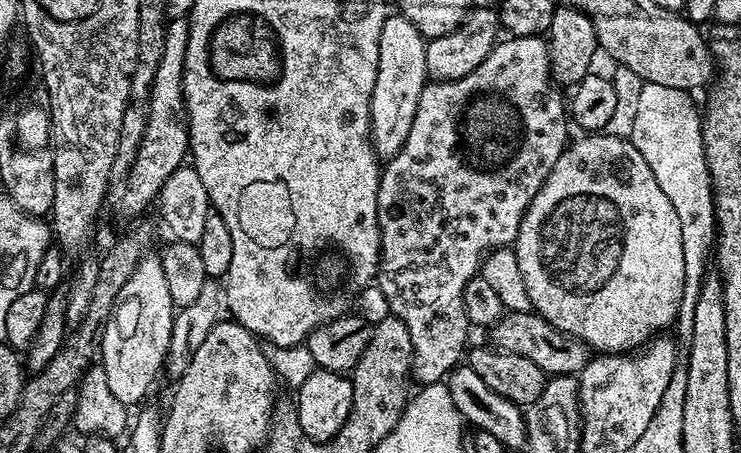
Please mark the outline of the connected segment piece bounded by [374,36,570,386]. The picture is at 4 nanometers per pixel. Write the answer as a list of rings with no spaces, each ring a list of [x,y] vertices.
[[[508,36],[501,39],[492,47],[491,54],[482,61],[466,78],[457,80],[438,80],[425,83],[422,98],[418,98],[418,114],[414,114],[414,126],[410,126],[410,134],[402,150],[394,159],[383,165],[378,186],[378,214],[376,225],[380,227],[380,267],[376,270],[375,287],[382,290],[388,299],[388,311],[406,322],[406,330],[410,330],[412,343],[412,375],[417,385],[438,384],[447,377],[453,368],[465,359],[466,349],[469,347],[468,331],[470,325],[466,318],[464,305],[464,291],[466,282],[476,277],[483,264],[485,256],[498,248],[515,245],[518,226],[538,190],[546,182],[550,170],[554,170],[554,162],[564,153],[569,143],[569,121],[566,119],[566,96],[560,92],[555,80],[552,79],[548,42],[544,36]]]

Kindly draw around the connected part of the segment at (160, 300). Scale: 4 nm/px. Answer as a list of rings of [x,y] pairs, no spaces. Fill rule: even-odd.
[[[145,255],[123,284],[111,318],[100,335],[99,363],[106,370],[114,398],[125,406],[139,405],[139,400],[151,390],[156,375],[161,375],[176,313],[160,258],[152,255]]]

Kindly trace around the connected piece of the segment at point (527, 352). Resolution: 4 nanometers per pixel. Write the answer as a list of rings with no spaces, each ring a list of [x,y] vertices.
[[[535,311],[531,312],[508,312],[497,324],[490,329],[491,347],[501,352],[518,354],[519,357],[528,358],[541,368],[545,374],[558,376],[576,376],[588,364],[590,349],[587,344],[578,338],[558,330],[550,322],[546,322]]]

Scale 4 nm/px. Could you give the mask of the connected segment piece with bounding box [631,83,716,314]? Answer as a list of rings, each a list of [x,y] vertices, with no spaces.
[[[645,84],[639,95],[631,141],[646,158],[646,166],[654,170],[662,194],[678,213],[682,229],[682,263],[686,270],[682,290],[681,313],[690,314],[698,303],[704,277],[710,271],[716,242],[716,199],[712,197],[712,179],[706,166],[706,150],[702,142],[702,112],[692,101],[692,92],[674,90],[674,86]]]

